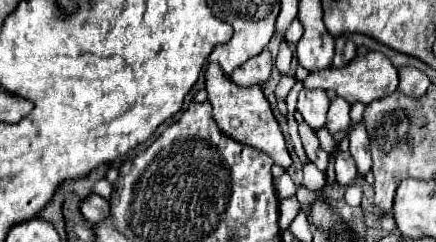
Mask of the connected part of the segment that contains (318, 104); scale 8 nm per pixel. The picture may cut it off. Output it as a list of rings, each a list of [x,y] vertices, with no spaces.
[[[301,89],[297,111],[303,115],[309,127],[321,129],[325,125],[327,109],[329,109],[329,97],[323,89]]]

